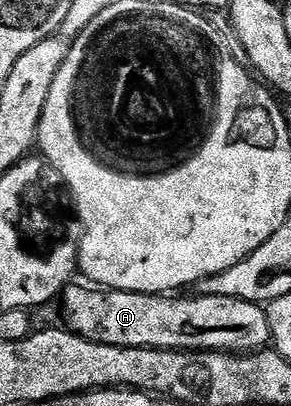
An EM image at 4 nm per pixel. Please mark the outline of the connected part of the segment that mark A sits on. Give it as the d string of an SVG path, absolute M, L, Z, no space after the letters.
M70 285L61 292L59 296L59 306L61 309L61 314L63 316L63 323L68 330L72 331L74 335L81 336L82 339L91 341L92 343L102 343L103 345L111 345L112 347L154 347L155 349L167 349L168 351L227 351L230 353L252 353L254 351L259 351L268 348L271 343L271 336L269 334L269 317L266 308L260 303L252 303L251 301L243 301L242 299L236 299L235 297L211 297L210 295L198 295L194 294L193 299L177 299L181 297L174 297L169 293L162 293L160 295L140 295L134 291L110 291L108 289L98 289L93 285L84 285L85 287L76 287L76 285Z

